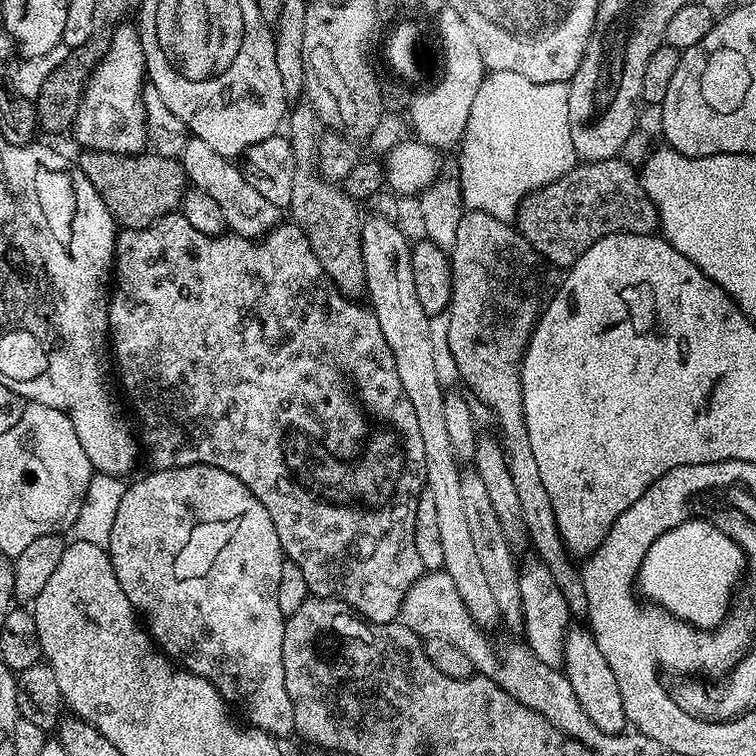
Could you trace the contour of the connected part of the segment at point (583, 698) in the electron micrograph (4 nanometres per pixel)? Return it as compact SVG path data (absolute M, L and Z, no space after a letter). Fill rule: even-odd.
M569 627L568 635L564 638L564 662L562 671L568 677L570 686L574 686L574 694L578 696L578 702L582 702L582 710L606 734L621 734L629 727L626 718L626 710L622 706L622 694L618 690L618 678L614 678L614 670L610 670L610 665L606 663L606 658L602 658L602 650L598 650L598 642L592 637L591 631L587 627Z

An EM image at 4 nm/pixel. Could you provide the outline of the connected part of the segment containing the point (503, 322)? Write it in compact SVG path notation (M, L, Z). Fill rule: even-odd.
M468 210L458 223L450 263L452 300L446 309L449 320L447 355L456 363L455 373L462 384L464 380L465 386L496 415L500 447L504 449L514 490L518 490L518 506L522 506L526 540L528 536L536 551L533 553L548 567L558 590L562 590L569 613L573 617L587 617L584 578L577 569L576 572L572 569L573 561L556 526L554 506L550 506L550 494L546 494L546 486L542 486L542 474L538 474L538 462L534 459L524 421L520 361L524 359L524 349L542 311L540 284L536 281L538 257L524 235L509 221Z

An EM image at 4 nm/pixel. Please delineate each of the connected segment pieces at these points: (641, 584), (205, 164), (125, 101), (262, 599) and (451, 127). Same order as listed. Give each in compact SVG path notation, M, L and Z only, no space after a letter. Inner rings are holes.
M700 519L684 520L678 526L662 532L661 536L652 541L637 576L639 591L643 597L645 595L650 600L649 603L668 611L691 625L695 622L714 624L722 616L722 612L731 609L734 598L732 590L741 574L743 577L747 567L747 560L742 549L724 532L718 530L709 519Z
M195 138L188 139L178 159L184 165L184 173L188 175L189 181L210 194L210 198L214 198L218 206L222 206L224 223L235 235L259 238L281 223L281 209L276 208L274 202L266 202L266 198L262 198L262 194L258 194L258 190L254 190L254 186L246 182L243 171L237 165L235 168L232 165L235 163L229 157L210 150L206 142Z
M125 22L115 29L112 41L106 50L103 60L96 65L88 85L80 99L76 116L72 120L71 135L76 135L76 140L81 149L90 152L112 152L115 156L135 156L143 153L149 147L148 119L144 113L144 90L146 87L146 73L144 71L144 51L140 41L137 25Z
M195 464L185 468L157 468L149 471L149 476L129 483L122 494L122 502L118 504L118 515L114 518L114 530L110 534L110 542L106 551L114 566L114 574L118 574L118 586L126 590L126 598L142 614L151 637L156 641L161 652L173 661L179 662L195 676L206 678L219 690L225 701L233 705L240 704L240 712L251 727L261 728L272 736L283 738L295 733L294 706L290 706L290 694L286 694L286 670L282 666L282 634L286 617L278 610L278 577L282 575L282 562L286 559L282 546L278 542L278 530L274 530L274 522L270 522L270 514L266 514L266 506L234 478L234 474L226 474L226 470L218 470L214 466Z
M445 5L440 9L437 15L437 33L441 38L439 41L443 56L440 80L429 90L429 96L411 97L408 115L410 114L414 126L413 133L420 143L437 150L450 150L459 145L464 136L470 109L474 104L475 95L478 94L478 88L484 81L486 69L474 38L470 37L469 31L453 7Z

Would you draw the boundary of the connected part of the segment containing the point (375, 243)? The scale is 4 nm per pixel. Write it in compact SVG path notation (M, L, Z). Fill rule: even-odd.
M369 215L365 219L361 226L361 250L362 250L362 262L365 263L365 289L366 296L369 296L372 301L370 301L370 307L374 315L378 318L378 326L382 330L382 338L386 338L386 346L390 346L390 354L394 354L394 366L398 370L398 378L402 381L402 390L406 390L406 398L410 398L410 406L414 406L414 415L418 417L418 431L420 437L422 437L422 454L424 455L424 482L426 485L426 491L428 491L434 498L434 507L436 511L436 516L438 518L438 531L440 536L440 541L442 542L442 558L444 559L444 566L442 571L446 574L450 574L450 578L454 578L454 586L458 588L458 595L462 598L462 602L466 606L466 610L470 610L470 618L474 618L474 622L479 628L485 630L491 630L495 624L498 624L498 621L501 619L500 611L498 610L498 605L494 602L494 594L490 590L490 585L486 583L486 577L484 571L482 570L482 565L478 559L478 554L474 550L474 541L470 535L470 525L466 522L466 513L464 513L462 507L462 494L460 490L460 477L462 475L461 469L458 470L458 459L456 456L456 451L452 449L450 442L449 431L446 430L446 419L445 411L443 410L443 398L444 392L441 387L441 384L438 380L438 370L435 369L434 358L436 357L436 352L431 346L430 342L430 326L429 326L429 317L426 314L426 310L422 310L422 302L418 302L418 294L414 290L414 270L412 269L412 249L410 247L410 240L407 240L404 237L404 232L400 229L401 225L399 223L392 223L385 220L385 218L376 217L374 215Z

